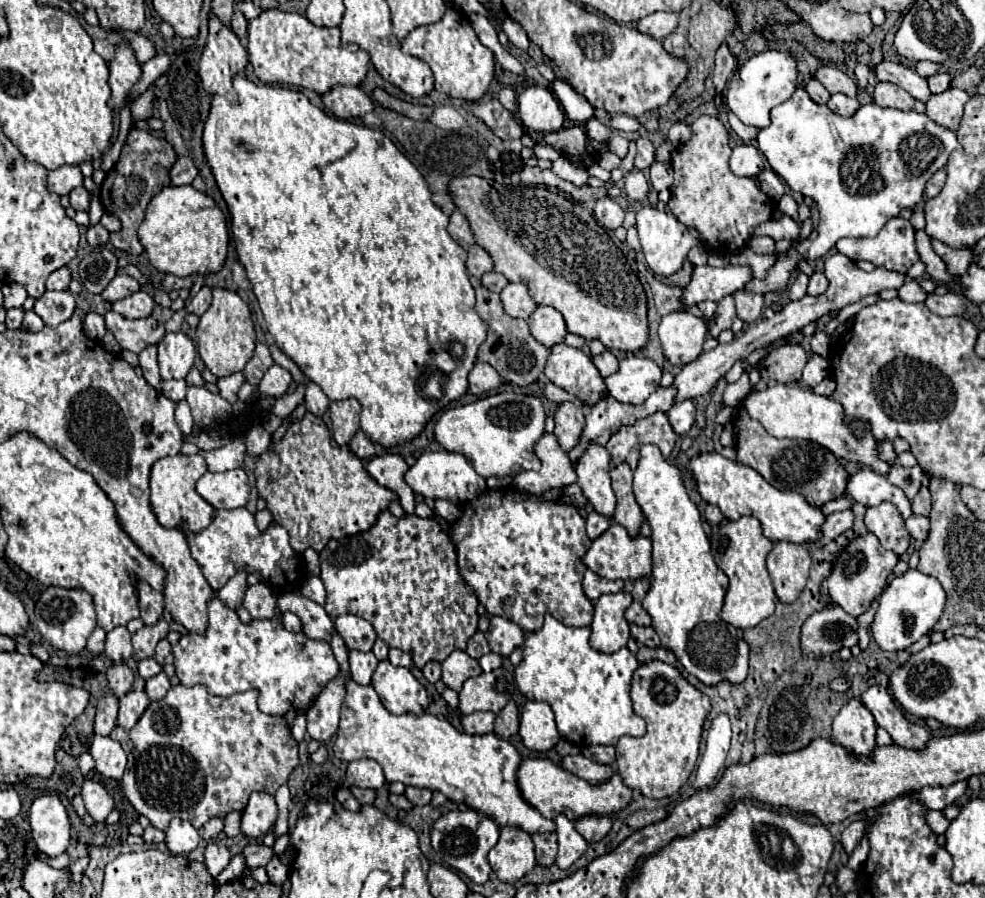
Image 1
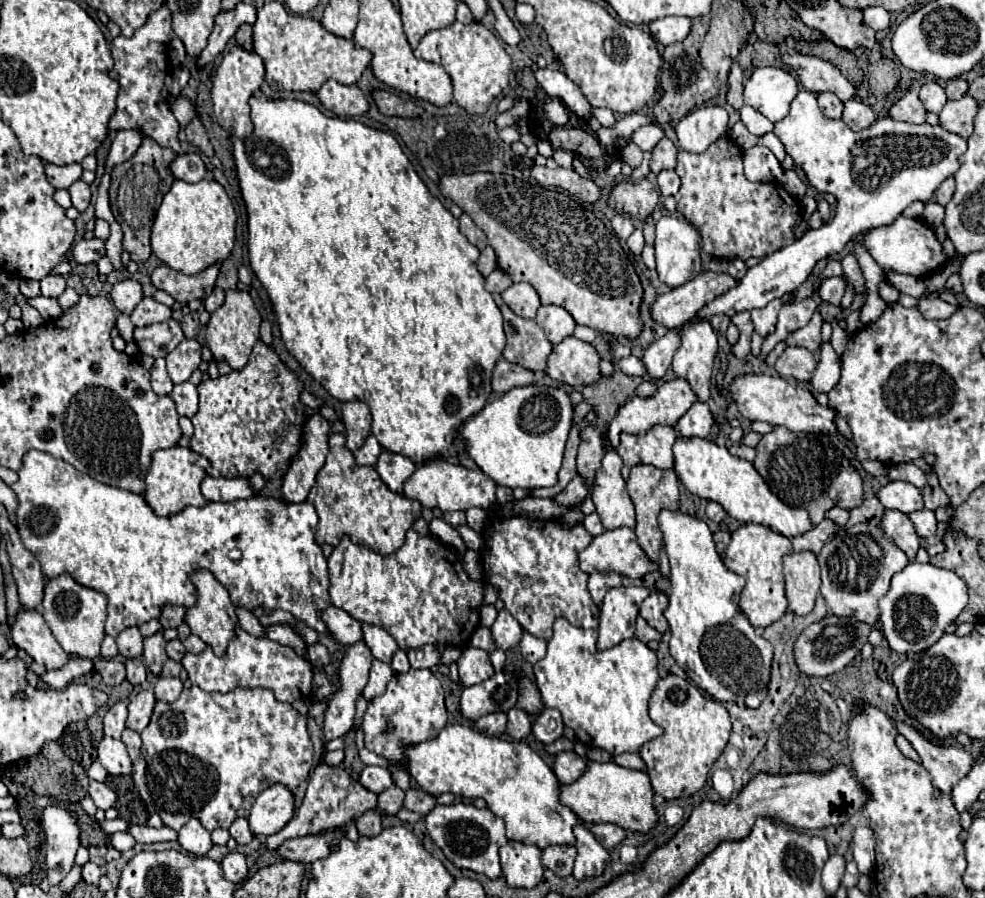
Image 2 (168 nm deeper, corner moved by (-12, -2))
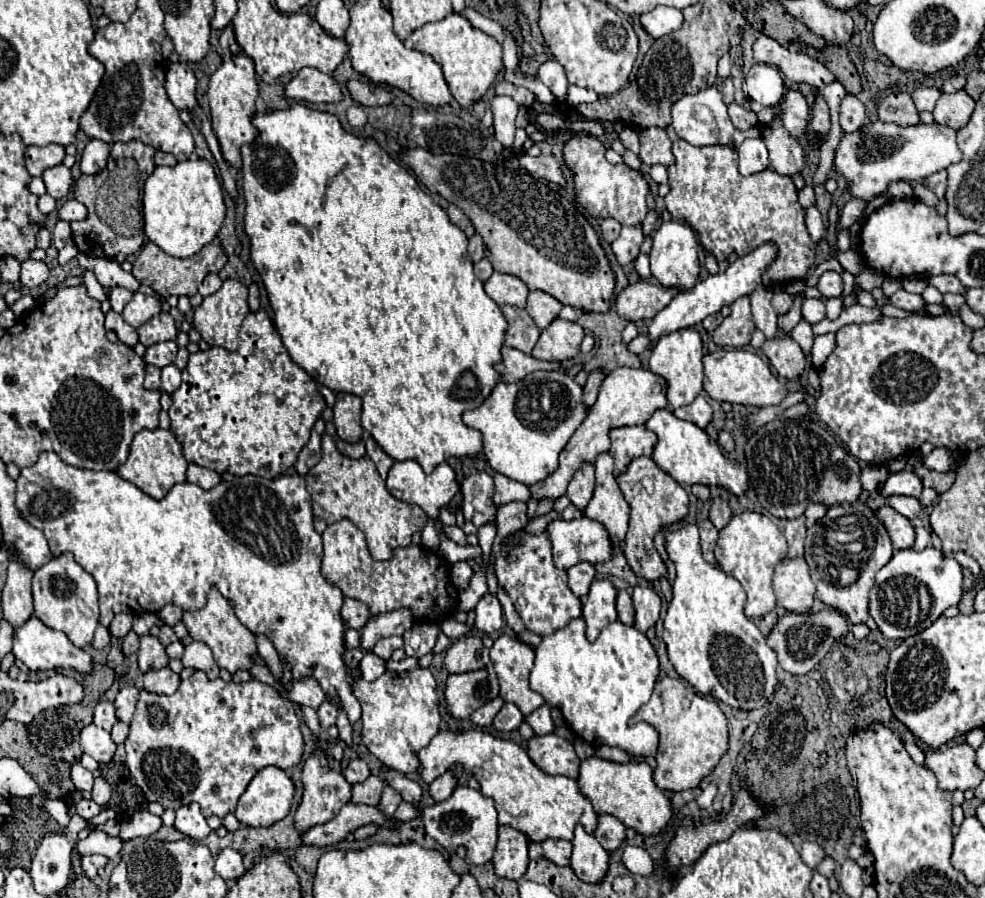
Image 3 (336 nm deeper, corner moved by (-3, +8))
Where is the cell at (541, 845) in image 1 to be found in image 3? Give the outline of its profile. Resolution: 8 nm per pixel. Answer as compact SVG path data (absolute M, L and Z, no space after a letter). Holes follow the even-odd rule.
M546 839L542 843L544 849L544 857L556 865L568 865L570 863L570 855L572 855L572 843L564 841L564 839Z

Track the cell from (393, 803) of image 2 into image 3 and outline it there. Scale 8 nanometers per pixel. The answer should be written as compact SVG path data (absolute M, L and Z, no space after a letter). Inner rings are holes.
M370 775L364 783L358 783L352 787L352 797L350 801L352 803L364 803L364 805L372 805L376 807L378 801L380 801L380 791L382 791L384 783L376 777L376 775Z

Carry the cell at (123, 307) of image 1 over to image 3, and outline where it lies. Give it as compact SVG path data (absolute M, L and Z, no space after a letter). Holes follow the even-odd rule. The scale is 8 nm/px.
M134 293L132 301L124 307L122 317L126 323L130 323L134 329L138 329L140 325L144 325L148 319L156 317L158 313L160 313L160 303L154 297Z

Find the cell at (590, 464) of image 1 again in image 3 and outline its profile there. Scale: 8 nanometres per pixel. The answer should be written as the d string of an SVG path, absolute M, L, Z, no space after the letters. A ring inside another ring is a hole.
M602 453L596 459L596 489L594 497L590 499L588 507L584 509L584 515L592 521L598 521L604 525L604 529L610 535L612 547L616 553L624 547L624 535L628 529L628 513L630 507L612 475L614 459L610 453Z

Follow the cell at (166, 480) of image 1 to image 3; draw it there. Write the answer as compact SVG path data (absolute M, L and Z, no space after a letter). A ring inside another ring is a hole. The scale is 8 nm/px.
M142 429L134 435L128 451L128 459L116 469L116 473L134 483L138 489L142 489L146 495L154 499L162 499L176 483L186 481L186 467L188 461L182 455L182 445L174 439L174 435L168 429Z

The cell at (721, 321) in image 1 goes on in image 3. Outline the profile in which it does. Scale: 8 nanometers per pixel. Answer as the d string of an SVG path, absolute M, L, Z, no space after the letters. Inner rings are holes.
M740 297L730 305L732 313L722 321L718 329L712 331L712 341L720 347L744 347L750 343L752 333L756 329L752 313L750 313L750 299Z

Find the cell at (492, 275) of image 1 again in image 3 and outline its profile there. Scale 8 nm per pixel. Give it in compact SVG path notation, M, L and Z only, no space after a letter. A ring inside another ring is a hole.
M482 259L482 261L478 261L478 263L474 263L474 273L476 273L476 277L480 279L480 281L486 281L490 275L492 275L492 265L490 265L490 261L488 259Z

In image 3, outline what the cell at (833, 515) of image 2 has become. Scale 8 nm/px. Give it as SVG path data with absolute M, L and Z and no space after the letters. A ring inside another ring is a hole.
M810 503L810 507L804 511L804 517L806 517L806 527L812 527L816 521L820 521L824 515L826 515L826 505L822 503Z

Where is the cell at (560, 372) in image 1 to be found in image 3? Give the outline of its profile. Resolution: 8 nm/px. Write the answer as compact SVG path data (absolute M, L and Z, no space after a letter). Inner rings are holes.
M556 317L546 329L542 329L538 343L532 349L532 357L542 361L566 361L580 351L584 331L578 323Z

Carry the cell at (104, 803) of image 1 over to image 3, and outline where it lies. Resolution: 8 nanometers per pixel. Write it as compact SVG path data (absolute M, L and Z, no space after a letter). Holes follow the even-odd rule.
M74 763L72 765L72 783L80 791L90 791L94 785L94 775L90 771L86 771L80 763Z

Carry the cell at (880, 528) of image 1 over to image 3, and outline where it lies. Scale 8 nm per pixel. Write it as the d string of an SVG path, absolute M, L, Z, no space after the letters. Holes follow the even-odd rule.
M890 505L880 507L876 511L876 515L884 523L884 527L888 529L894 549L910 549L914 545L914 527L904 515L896 513Z

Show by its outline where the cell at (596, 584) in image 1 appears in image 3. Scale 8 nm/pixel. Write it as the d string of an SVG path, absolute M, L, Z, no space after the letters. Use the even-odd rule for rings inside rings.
M578 563L578 565L570 567L566 573L568 573L568 587L570 587L570 591L576 597L586 599L590 583L592 583L592 579L596 575L594 565L592 563Z

